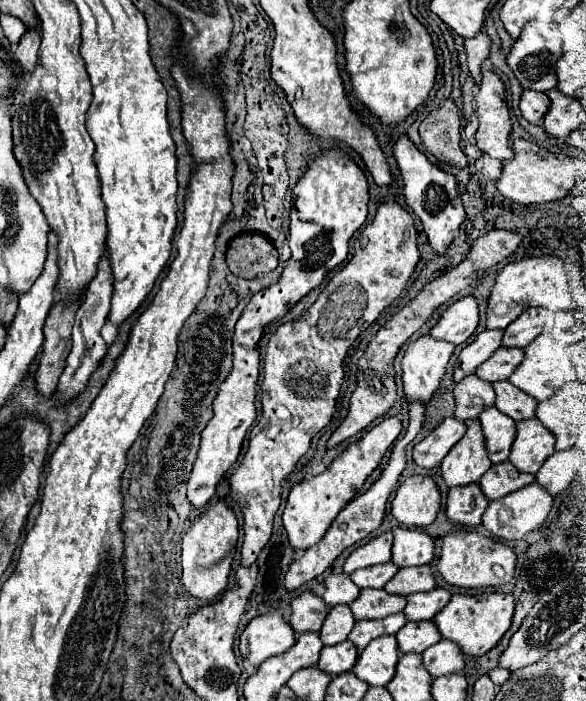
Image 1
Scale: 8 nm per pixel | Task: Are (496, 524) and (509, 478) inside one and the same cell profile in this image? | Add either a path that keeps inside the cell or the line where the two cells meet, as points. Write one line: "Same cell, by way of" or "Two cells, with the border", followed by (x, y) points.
Two cells, with the border (490, 501), (508, 496), (511, 492), (516, 492), (519, 488), (524, 488), (536, 481)

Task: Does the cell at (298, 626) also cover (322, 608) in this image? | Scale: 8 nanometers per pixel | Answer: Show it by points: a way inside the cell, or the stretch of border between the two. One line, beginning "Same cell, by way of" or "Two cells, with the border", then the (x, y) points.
Same cell, by way of (323, 610)

